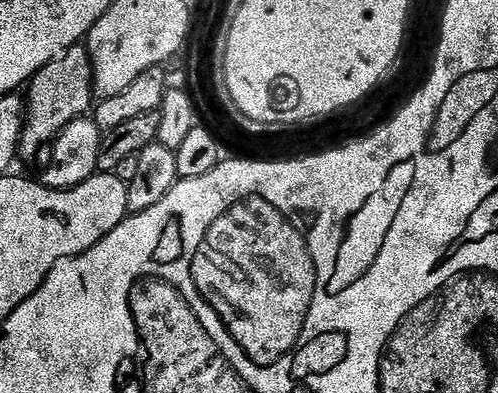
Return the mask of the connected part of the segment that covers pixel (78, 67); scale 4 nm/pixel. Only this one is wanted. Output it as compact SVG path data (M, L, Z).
M82 45L68 49L60 58L44 65L44 69L35 73L28 84L29 91L26 121L22 124L22 136L18 142L19 160L36 158L41 153L42 147L43 151L49 148L54 138L73 119L81 119L91 110L96 96L90 52Z

